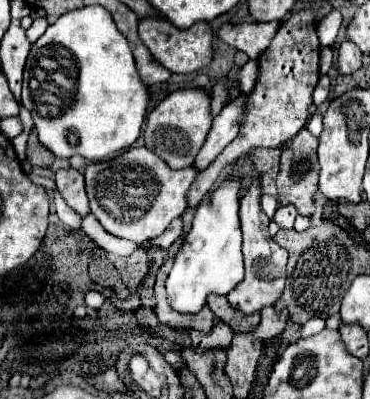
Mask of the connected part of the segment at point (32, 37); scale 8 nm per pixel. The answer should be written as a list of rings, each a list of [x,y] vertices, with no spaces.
[[[42,17],[34,19],[32,25],[26,30],[28,40],[31,41],[31,43],[35,43],[35,41],[43,35],[48,26],[49,24],[46,18]]]

